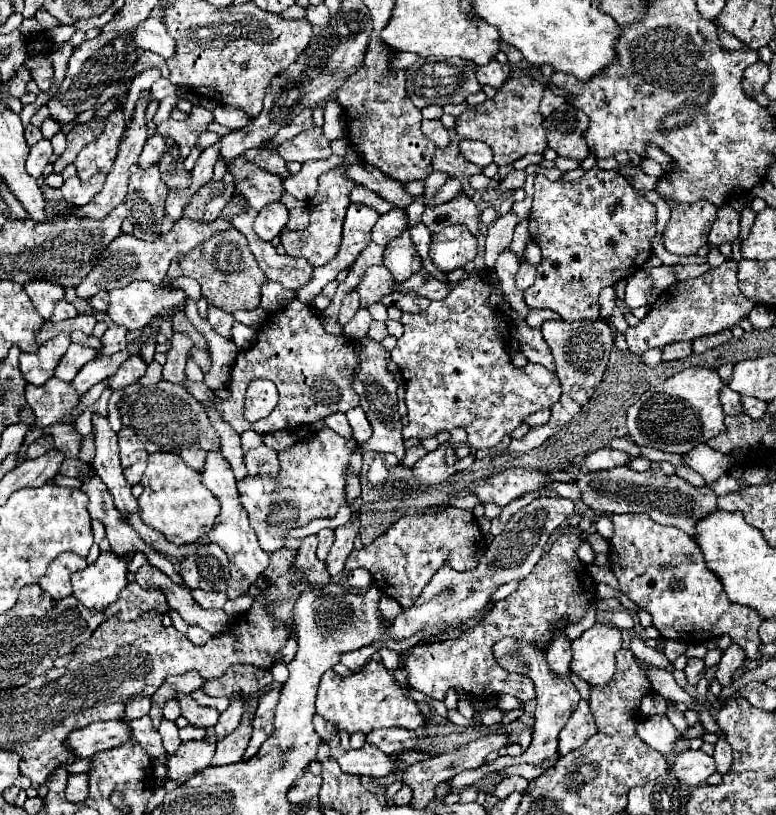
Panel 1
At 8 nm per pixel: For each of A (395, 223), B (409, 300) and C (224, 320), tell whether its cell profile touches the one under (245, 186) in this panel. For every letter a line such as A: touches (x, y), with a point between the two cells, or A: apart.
A: apart
B: apart
C: apart

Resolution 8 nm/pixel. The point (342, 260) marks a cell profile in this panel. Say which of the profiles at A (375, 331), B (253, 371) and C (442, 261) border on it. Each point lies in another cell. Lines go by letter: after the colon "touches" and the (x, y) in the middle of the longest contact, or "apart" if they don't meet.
A: apart
B: touches (301, 301)
C: apart

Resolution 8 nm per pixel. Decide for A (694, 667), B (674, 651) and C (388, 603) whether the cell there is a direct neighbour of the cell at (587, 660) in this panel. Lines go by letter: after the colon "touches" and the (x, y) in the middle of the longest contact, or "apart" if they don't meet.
A: apart
B: apart
C: apart

